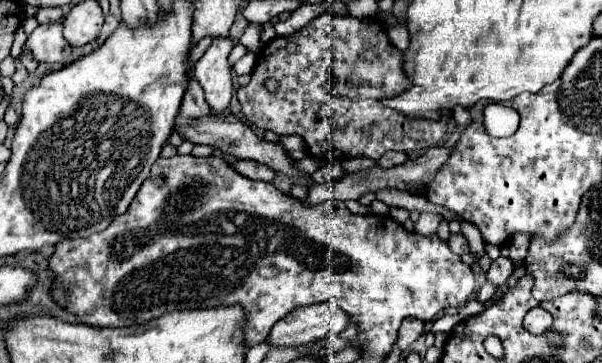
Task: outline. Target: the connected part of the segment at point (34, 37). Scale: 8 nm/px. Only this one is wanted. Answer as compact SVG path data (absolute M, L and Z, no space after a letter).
M57 21L55 25L39 25L27 37L21 51L21 55L29 53L37 63L57 63L71 53L71 47L63 41L61 21Z

